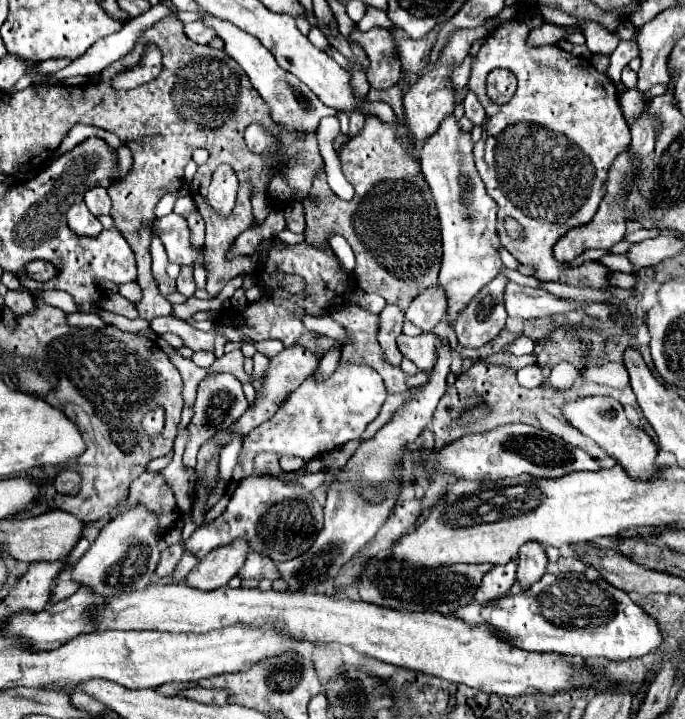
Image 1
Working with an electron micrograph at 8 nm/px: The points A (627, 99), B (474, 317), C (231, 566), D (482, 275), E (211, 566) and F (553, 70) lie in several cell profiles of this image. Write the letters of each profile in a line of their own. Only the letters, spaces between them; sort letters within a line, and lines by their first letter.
A
B
C E
D
F

